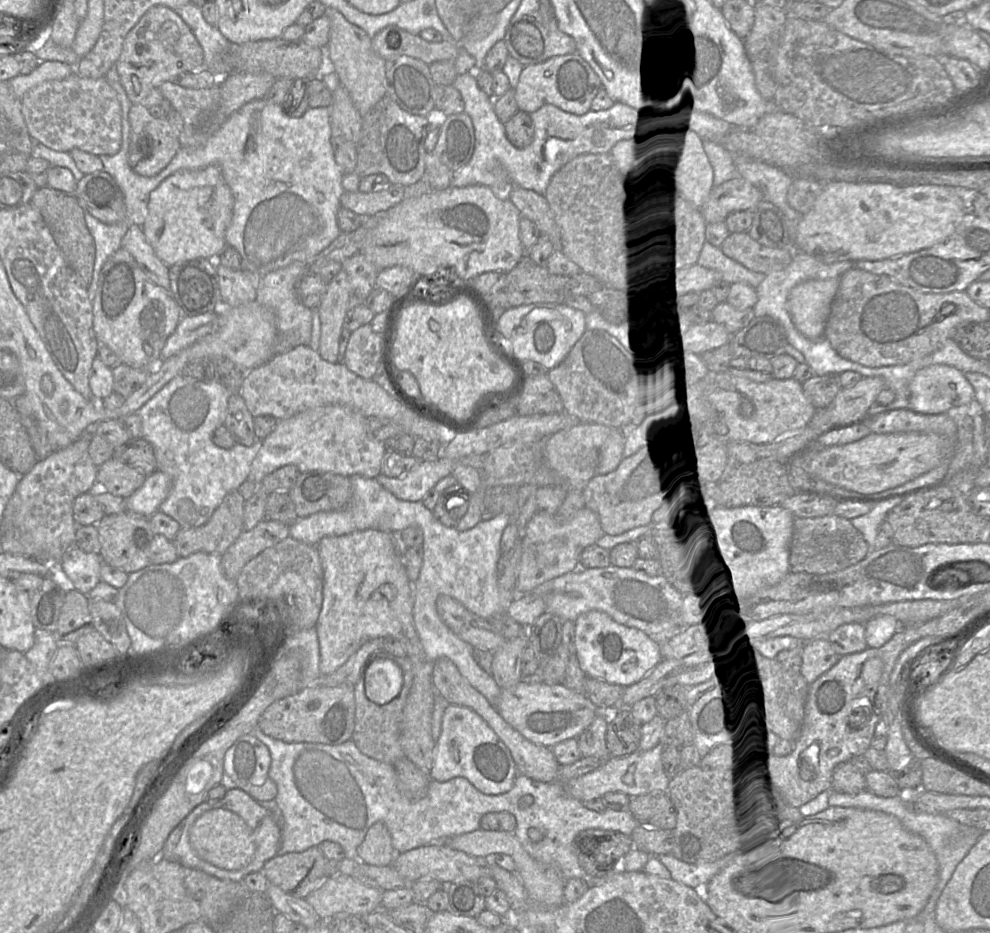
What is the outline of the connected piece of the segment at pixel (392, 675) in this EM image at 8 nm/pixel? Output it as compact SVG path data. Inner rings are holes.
M371 658L364 667L363 677L366 697L378 705L389 703L401 690L401 670L390 659Z

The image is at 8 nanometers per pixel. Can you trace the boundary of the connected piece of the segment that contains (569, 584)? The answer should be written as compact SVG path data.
M611 559L606 567L586 568L579 562L573 571L544 582L530 593L541 595L545 602L545 612L558 616L562 621L575 621L583 613L598 610L619 623L644 631L659 644L690 626L681 620L681 591L663 574L651 576L633 565L616 566L611 564Z

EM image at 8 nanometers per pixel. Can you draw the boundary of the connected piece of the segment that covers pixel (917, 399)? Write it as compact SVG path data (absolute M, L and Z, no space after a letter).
M932 365L918 370L911 379L905 409L940 414L974 399L974 388L962 371L948 365Z

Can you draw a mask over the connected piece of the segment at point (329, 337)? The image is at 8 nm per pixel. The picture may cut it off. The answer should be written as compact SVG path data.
M341 269L328 284L317 309L321 322L318 353L324 360L331 363L341 362L339 339L348 312L349 294L349 276Z

